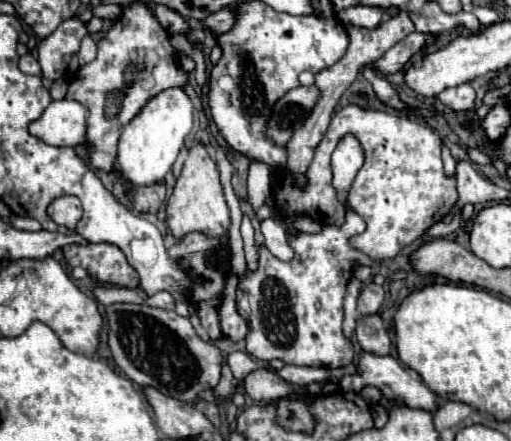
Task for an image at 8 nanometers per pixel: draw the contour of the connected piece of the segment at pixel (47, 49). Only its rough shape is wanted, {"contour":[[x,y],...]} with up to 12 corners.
{"contour":[[62,22],[38,44],[42,76],[58,80],[78,52],[86,26]]}

